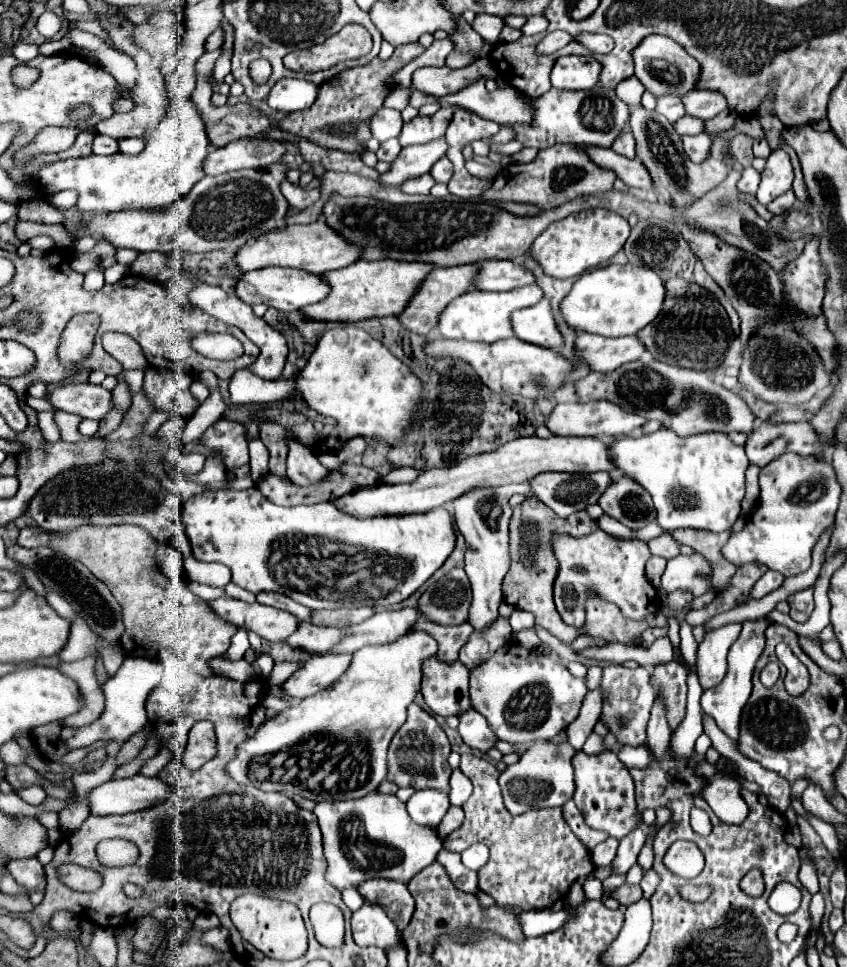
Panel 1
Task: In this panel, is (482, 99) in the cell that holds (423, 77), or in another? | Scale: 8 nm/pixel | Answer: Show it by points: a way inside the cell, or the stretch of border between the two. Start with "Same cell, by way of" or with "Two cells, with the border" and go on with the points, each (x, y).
Two cells, with the border (437, 99), (446, 96), (446, 94), (457, 92), (457, 89), (462, 89), (465, 85), (468, 85), (471, 81), (476, 81), (479, 77), (487, 79)

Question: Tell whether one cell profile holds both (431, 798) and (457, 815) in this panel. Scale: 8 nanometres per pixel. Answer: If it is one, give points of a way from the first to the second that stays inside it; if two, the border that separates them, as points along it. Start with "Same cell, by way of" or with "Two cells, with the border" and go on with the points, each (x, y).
Two cells, with the border (436, 829), (451, 806)

